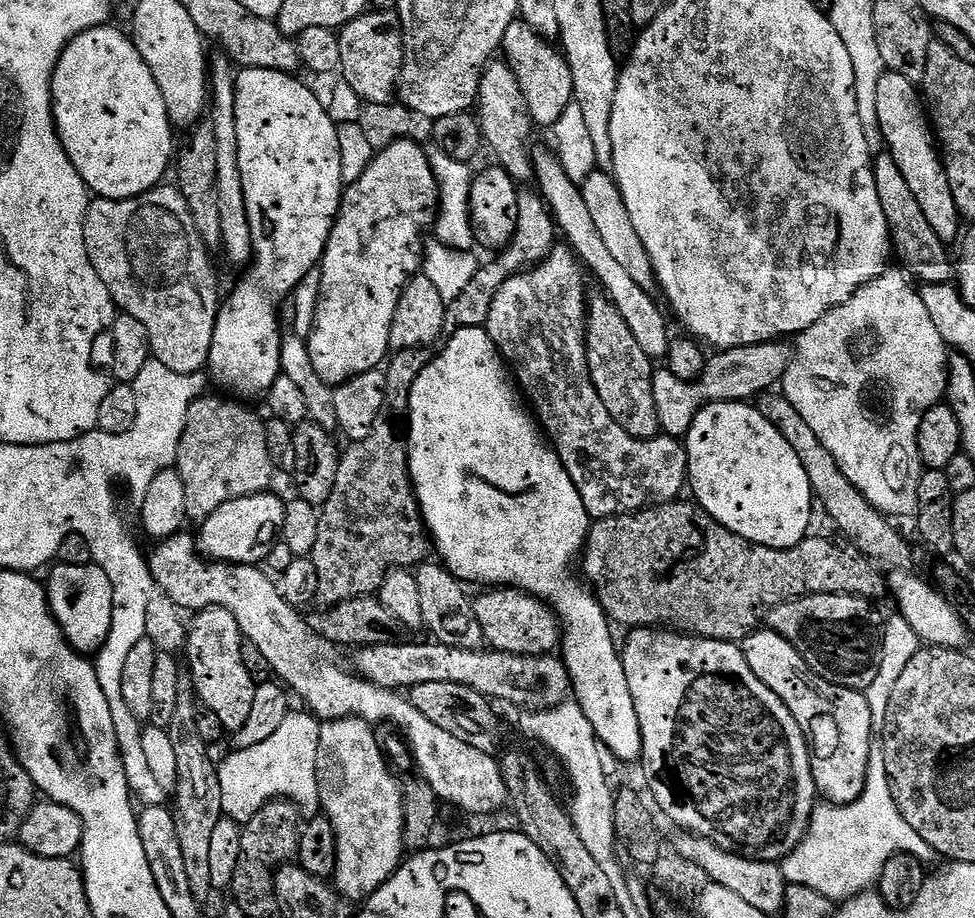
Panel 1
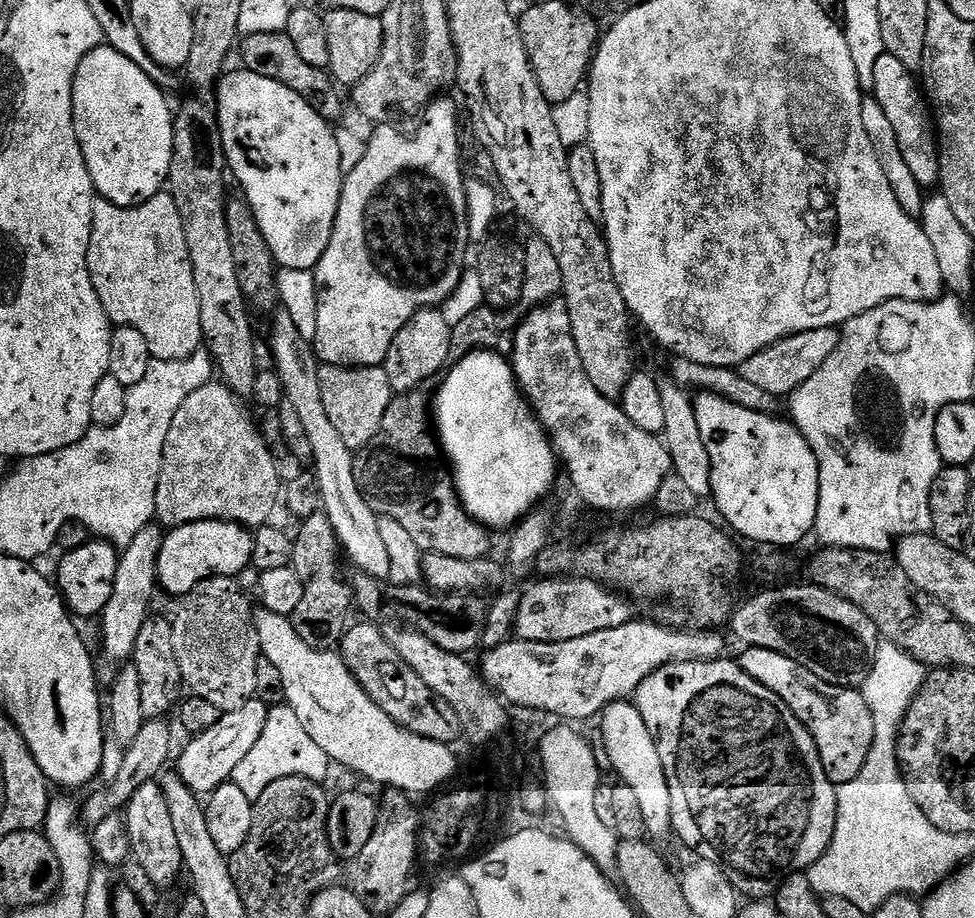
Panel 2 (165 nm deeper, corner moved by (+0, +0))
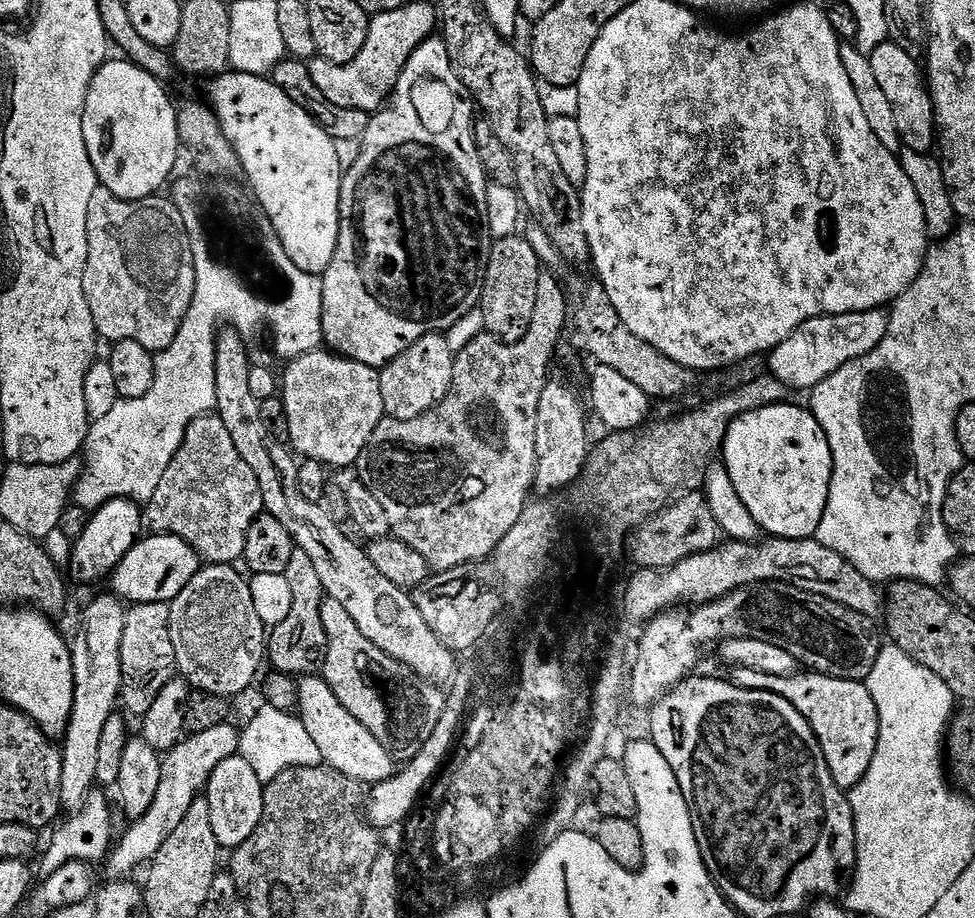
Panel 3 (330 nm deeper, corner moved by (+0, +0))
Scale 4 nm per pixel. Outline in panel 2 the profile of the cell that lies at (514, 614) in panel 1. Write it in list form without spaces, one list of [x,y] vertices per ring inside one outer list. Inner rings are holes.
[[[540,578],[535,582],[522,592],[514,629],[517,640],[570,642],[570,638],[586,638],[586,634],[598,634],[598,630],[626,626],[634,619],[634,604],[629,597],[593,580]]]

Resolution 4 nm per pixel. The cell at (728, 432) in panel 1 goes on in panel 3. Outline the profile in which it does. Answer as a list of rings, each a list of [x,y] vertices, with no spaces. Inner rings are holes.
[[[791,402],[768,405],[762,409],[756,409],[750,413],[744,413],[729,426],[722,447],[722,463],[724,469],[730,474],[730,482],[734,482],[734,490],[738,492],[738,498],[742,498],[742,506],[750,512],[750,518],[758,522],[761,533],[778,540],[811,540],[816,535],[818,526],[822,522],[822,514],[826,510],[826,502],[830,494],[830,482],[832,481],[832,455],[830,454],[830,442],[826,442],[826,434],[822,426],[818,426],[818,418],[807,407],[799,408]]]

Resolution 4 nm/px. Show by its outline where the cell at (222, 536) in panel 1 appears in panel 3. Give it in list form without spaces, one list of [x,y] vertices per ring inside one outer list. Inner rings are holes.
[[[148,534],[137,540],[126,558],[118,562],[110,577],[110,588],[120,600],[129,605],[171,605],[172,600],[178,598],[182,590],[186,590],[190,578],[194,578],[194,574],[198,574],[201,567],[200,555],[189,544],[182,542],[182,538]]]

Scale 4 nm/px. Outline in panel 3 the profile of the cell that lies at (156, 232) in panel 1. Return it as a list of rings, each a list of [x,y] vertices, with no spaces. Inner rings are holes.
[[[96,187],[90,197],[90,214],[86,214],[88,257],[84,271],[86,302],[94,314],[96,335],[101,341],[129,340],[146,346],[153,354],[166,351],[178,338],[178,330],[190,310],[196,285],[196,267],[192,240],[182,214],[171,199],[163,195],[147,196],[145,200],[120,200],[110,190]]]

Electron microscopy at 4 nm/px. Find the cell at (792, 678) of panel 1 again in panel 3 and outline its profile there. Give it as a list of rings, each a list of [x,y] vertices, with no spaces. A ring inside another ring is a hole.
[[[732,668],[730,679],[739,688],[773,692],[786,698],[786,702],[790,702],[790,706],[794,706],[794,710],[798,710],[798,714],[806,718],[810,730],[814,730],[822,754],[826,758],[826,766],[836,785],[841,790],[851,790],[858,786],[858,782],[862,782],[866,770],[870,770],[870,762],[874,762],[874,750],[878,750],[880,733],[878,706],[874,706],[874,698],[870,698],[867,683],[822,676],[811,670],[778,678],[761,674],[759,670],[745,668]]]

